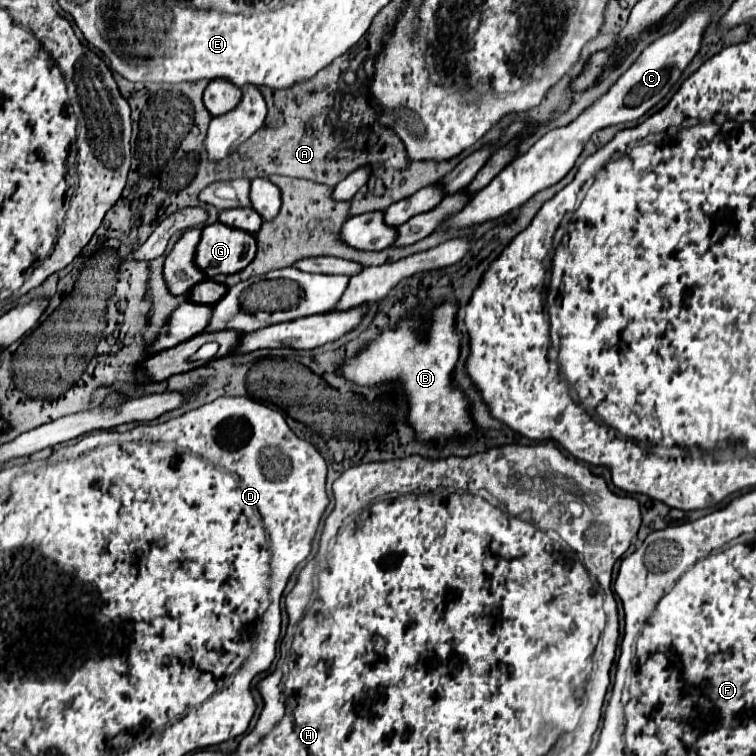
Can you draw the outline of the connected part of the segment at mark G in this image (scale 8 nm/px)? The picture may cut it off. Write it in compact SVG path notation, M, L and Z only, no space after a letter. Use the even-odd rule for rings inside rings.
M216 222L202 230L194 262L208 278L214 278L216 274L240 272L254 260L254 254L256 240L252 234Z

